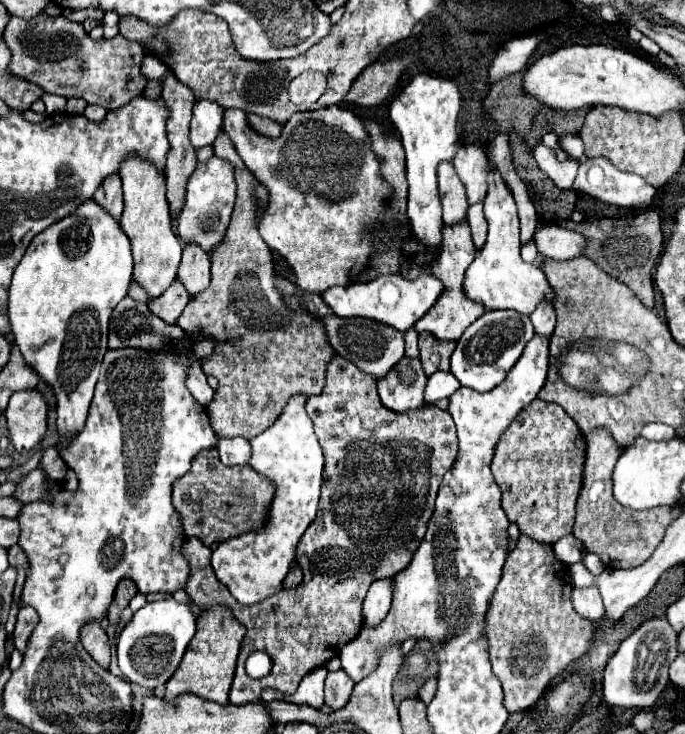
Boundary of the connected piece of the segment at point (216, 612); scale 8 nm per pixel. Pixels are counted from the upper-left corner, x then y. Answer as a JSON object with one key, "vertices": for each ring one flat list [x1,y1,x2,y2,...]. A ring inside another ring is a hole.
{"vertices":[[214,606,210,610,204,610,204,614,198,618,196,636,192,638,176,674,170,678,170,682,166,682,164,698,168,698,168,702,174,702,180,694,190,692,202,700,214,700,226,706,242,638,244,638,244,626,234,620,228,608]]}

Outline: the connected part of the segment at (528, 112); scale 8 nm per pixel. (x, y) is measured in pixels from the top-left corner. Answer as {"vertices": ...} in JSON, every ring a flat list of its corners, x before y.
{"vertices":[[518,72,518,74,510,74,506,78,500,78,488,92,486,100,484,100,484,106,492,106,490,110,490,116,498,122,498,128,502,130,518,130,518,134,526,140,528,146,536,146,540,144,542,136,546,132,554,132,558,136,562,134,572,134,576,128,580,128,584,124,584,116,586,112,580,110,580,112,574,112,574,114,562,114,558,110,550,110,548,106,536,102,536,98,530,98,530,94,524,94,524,88,522,88,522,78,524,78,524,72]]}

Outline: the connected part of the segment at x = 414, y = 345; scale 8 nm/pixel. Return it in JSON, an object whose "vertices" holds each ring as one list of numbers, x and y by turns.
{"vertices":[[414,328,408,330,404,334,404,338,406,338,406,356,408,358,418,358,420,356,420,352,418,352,418,334,414,332]]}

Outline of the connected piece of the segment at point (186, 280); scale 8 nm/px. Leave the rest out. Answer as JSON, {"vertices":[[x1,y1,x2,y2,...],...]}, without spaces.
{"vertices":[[200,246,184,248,178,280,184,284,190,296,196,296,210,286,210,256]]}

